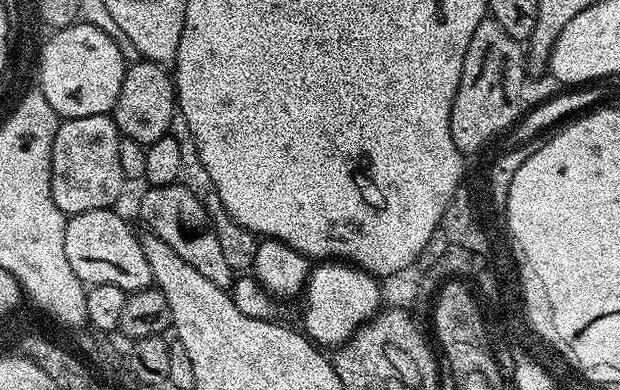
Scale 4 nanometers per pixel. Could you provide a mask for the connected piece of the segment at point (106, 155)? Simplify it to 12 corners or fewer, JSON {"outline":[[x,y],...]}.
{"outline":[[110,115],[62,119],[52,201],[69,217],[122,195]]}

